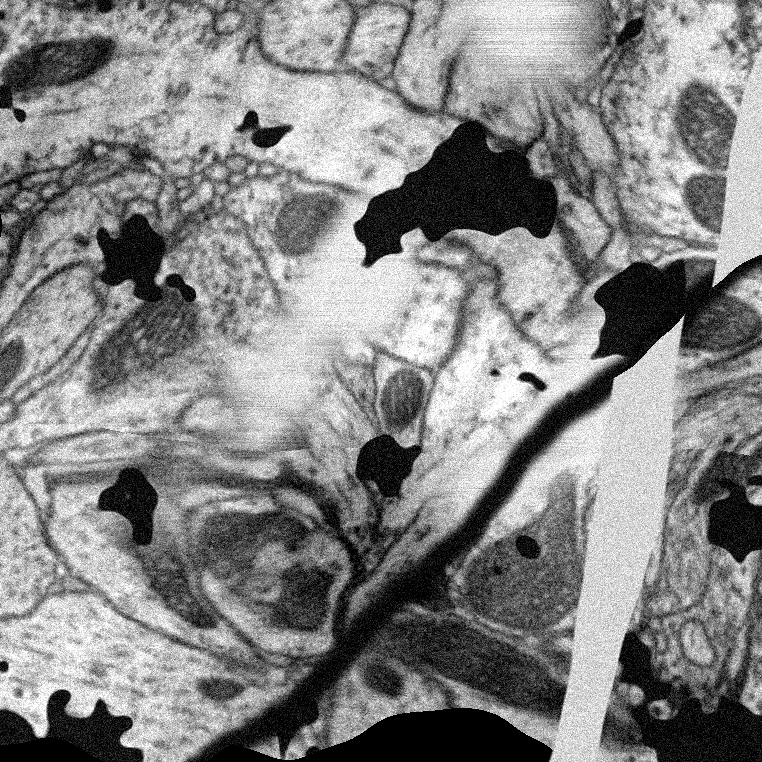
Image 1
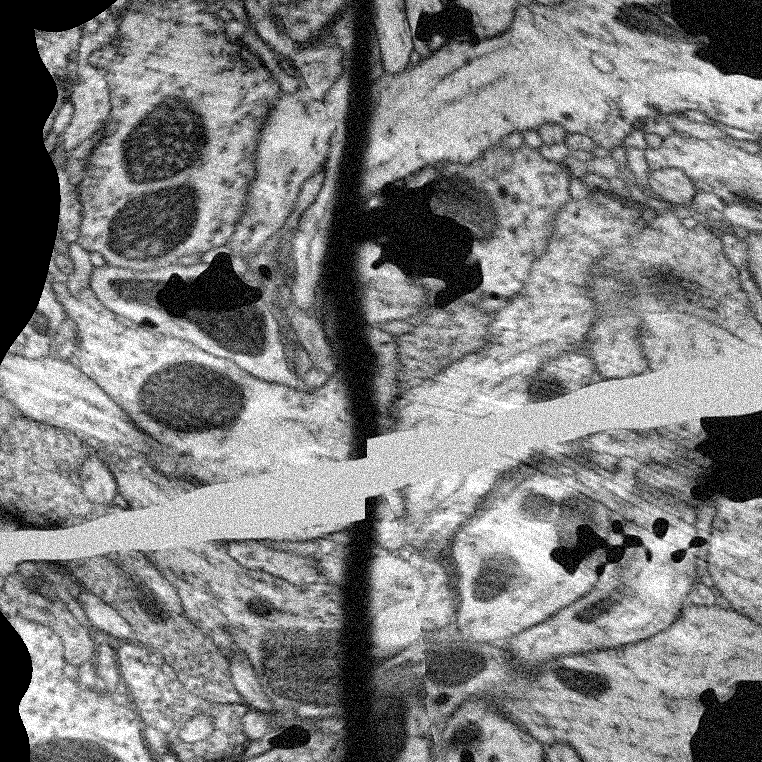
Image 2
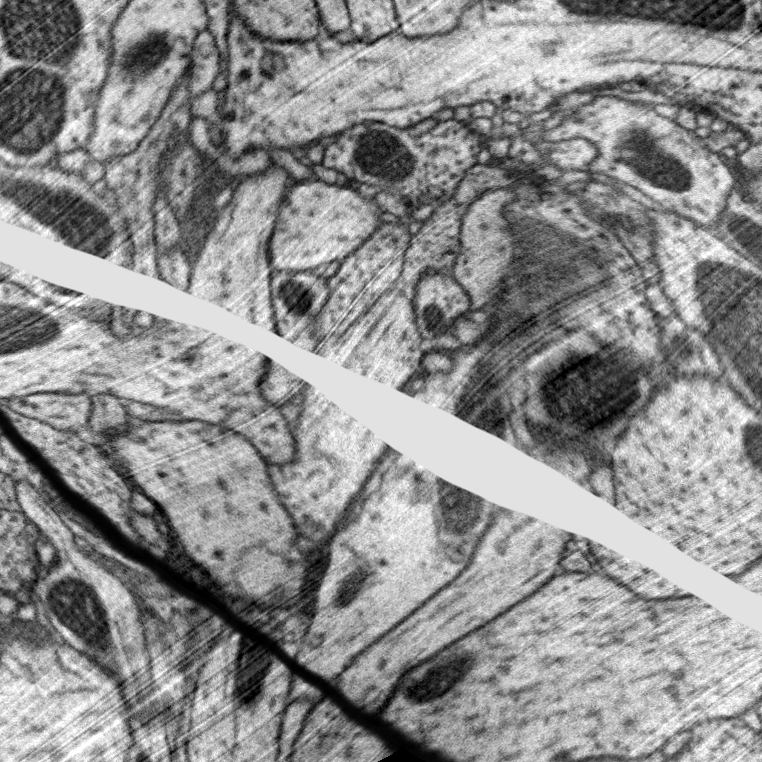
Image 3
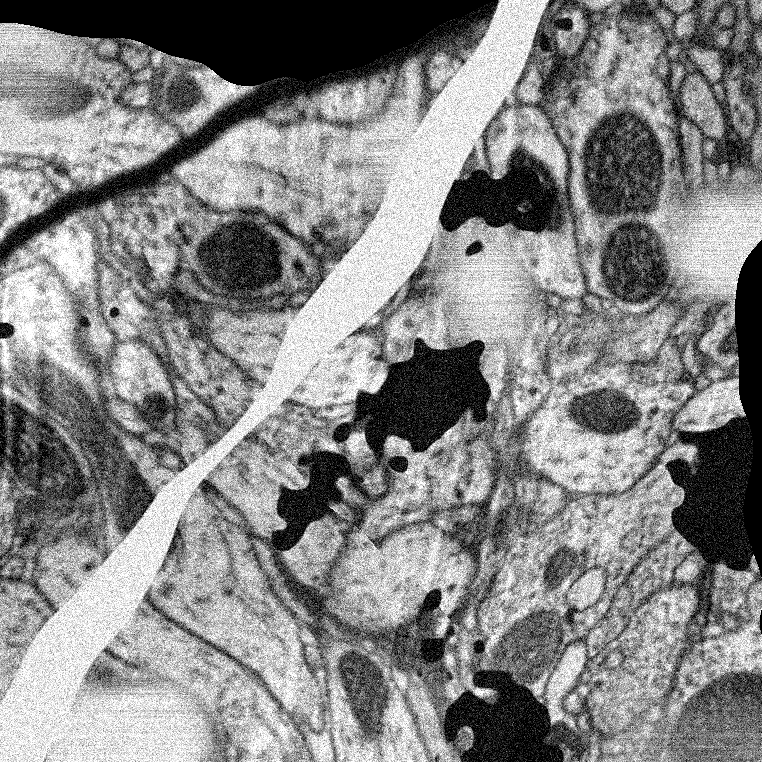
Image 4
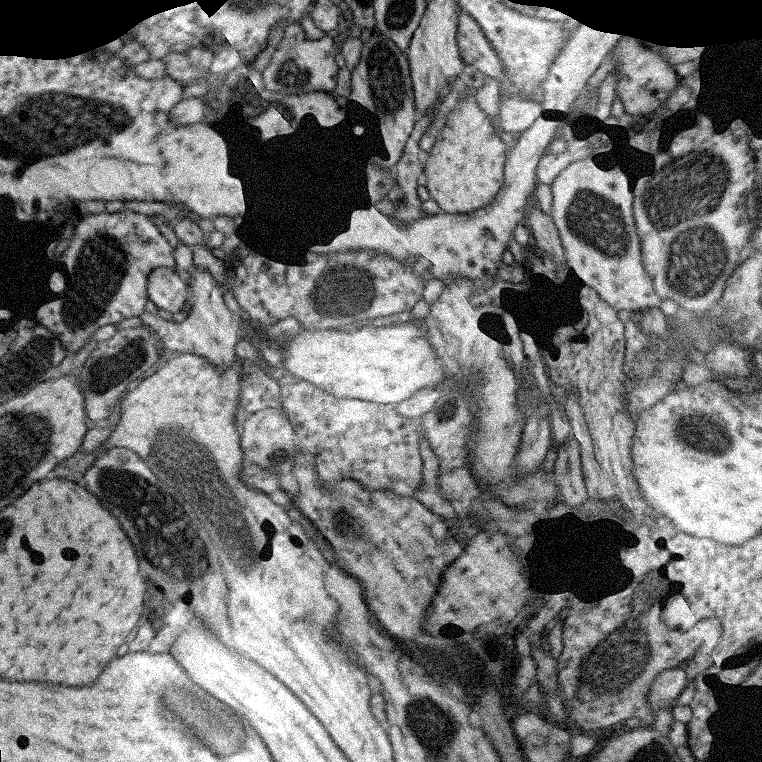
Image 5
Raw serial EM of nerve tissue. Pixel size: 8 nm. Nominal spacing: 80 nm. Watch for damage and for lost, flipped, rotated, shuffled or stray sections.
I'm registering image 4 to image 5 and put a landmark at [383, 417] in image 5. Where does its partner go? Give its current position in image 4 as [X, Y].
[308, 418]

